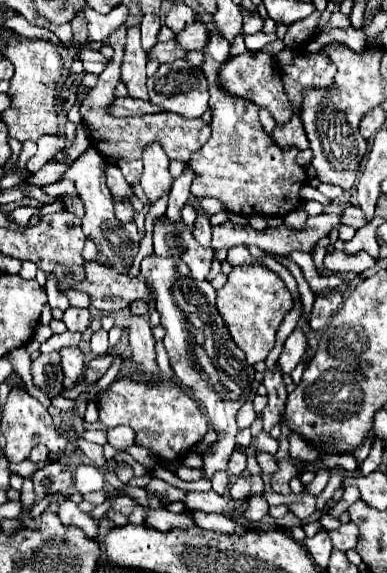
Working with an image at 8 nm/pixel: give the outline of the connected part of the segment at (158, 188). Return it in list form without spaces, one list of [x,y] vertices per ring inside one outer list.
[[[156,141],[156,143],[146,145],[142,153],[142,163],[144,163],[144,171],[142,171],[140,185],[146,197],[154,203],[172,187],[172,175],[168,171],[170,159],[166,157],[162,145]]]

